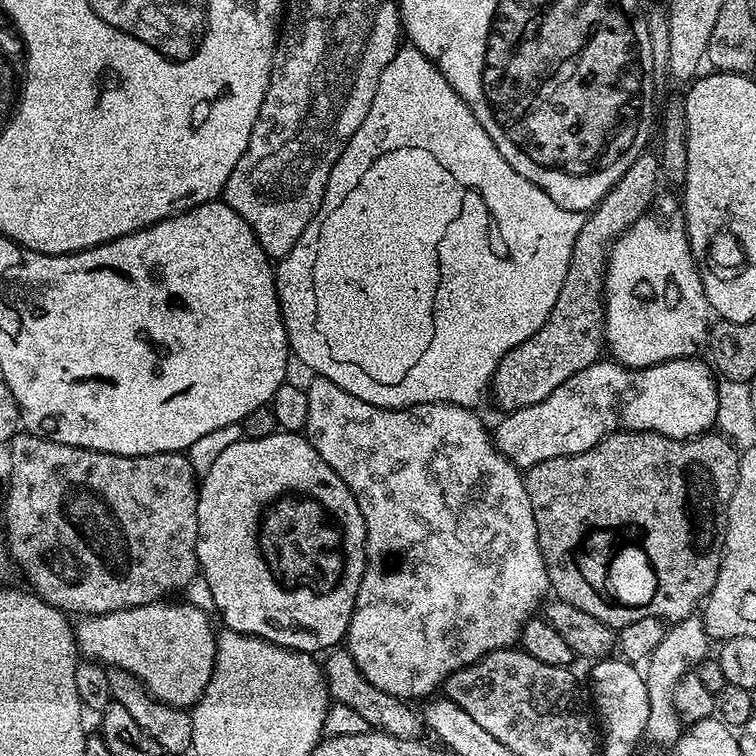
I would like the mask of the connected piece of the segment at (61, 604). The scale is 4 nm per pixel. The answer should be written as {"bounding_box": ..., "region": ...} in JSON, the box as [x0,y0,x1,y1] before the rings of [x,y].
{"bounding_box":[4,434,198,617],"region":[[[21,434],[16,436],[10,445],[12,451],[12,477],[8,480],[8,497],[4,500],[4,528],[8,531],[6,543],[10,549],[11,555],[14,557],[14,564],[24,571],[24,576],[28,579],[27,587],[31,589],[35,595],[41,600],[45,600],[50,606],[59,608],[65,614],[73,614],[72,612],[80,612],[81,617],[85,616],[101,616],[102,614],[110,614],[118,610],[126,610],[127,608],[137,608],[138,606],[146,606],[163,601],[171,592],[178,593],[184,590],[192,578],[198,575],[198,565],[196,562],[196,543],[198,542],[198,474],[192,469],[192,464],[188,460],[184,452],[159,452],[158,454],[146,454],[145,456],[119,456],[118,454],[110,454],[109,452],[95,452],[89,448],[79,448],[78,446],[66,446],[59,444],[53,440],[45,440],[41,437],[31,434]]]}

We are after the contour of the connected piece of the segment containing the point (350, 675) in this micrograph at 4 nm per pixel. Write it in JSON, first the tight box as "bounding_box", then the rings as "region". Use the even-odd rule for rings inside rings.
{"bounding_box":[322,650,422,740],"region":[[[332,650],[323,657],[322,660],[322,680],[326,685],[326,692],[340,704],[345,704],[356,716],[361,716],[365,720],[369,729],[385,732],[399,740],[415,740],[422,732],[422,716],[411,707],[411,703],[400,700],[397,696],[386,694],[370,682],[366,682],[364,675],[356,668],[350,653],[346,650]]]}

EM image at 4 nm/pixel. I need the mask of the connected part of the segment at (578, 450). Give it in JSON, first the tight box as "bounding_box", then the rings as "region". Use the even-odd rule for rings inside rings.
{"bounding_box":[494,358,718,470],"region":[[[700,358],[664,360],[648,368],[604,363],[594,363],[566,378],[566,382],[562,382],[554,394],[542,398],[542,402],[507,413],[496,432],[494,428],[496,449],[511,464],[527,470],[550,458],[582,454],[619,428],[691,440],[694,436],[705,435],[717,423],[718,380],[713,369],[705,361],[704,365]]]}

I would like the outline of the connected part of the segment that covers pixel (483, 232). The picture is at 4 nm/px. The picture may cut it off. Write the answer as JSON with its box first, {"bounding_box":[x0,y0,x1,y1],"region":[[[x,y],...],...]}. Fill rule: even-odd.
{"bounding_box":[275,46,585,409],"region":[[[401,46],[394,54],[392,61],[386,66],[386,70],[382,70],[382,78],[378,78],[378,90],[374,90],[374,102],[370,102],[370,110],[366,113],[366,118],[362,118],[362,126],[358,126],[358,130],[354,130],[354,134],[346,142],[338,162],[330,170],[330,178],[328,185],[324,187],[324,197],[319,210],[306,226],[306,230],[302,230],[298,242],[294,242],[294,250],[287,252],[283,260],[275,265],[276,293],[280,296],[280,312],[284,316],[284,325],[288,331],[288,346],[291,355],[295,359],[297,356],[312,371],[312,374],[325,376],[330,382],[342,386],[342,390],[354,394],[354,398],[362,398],[362,402],[370,402],[374,406],[409,408],[415,404],[456,404],[460,408],[475,409],[477,407],[475,404],[483,396],[485,399],[492,375],[501,358],[510,350],[514,350],[514,346],[518,346],[522,341],[530,338],[533,332],[539,331],[541,325],[546,322],[554,302],[558,302],[558,290],[562,290],[562,282],[566,278],[568,263],[572,257],[572,247],[582,230],[585,219],[585,213],[566,210],[562,206],[558,206],[558,202],[554,202],[554,198],[550,198],[550,194],[543,192],[534,182],[522,178],[522,174],[518,174],[518,170],[514,170],[514,166],[510,166],[510,162],[506,162],[506,158],[502,158],[502,154],[498,154],[498,146],[494,146],[490,134],[486,134],[486,130],[482,130],[482,126],[474,118],[470,106],[466,106],[466,102],[462,102],[462,98],[450,86],[450,82],[437,70],[436,63],[427,60],[416,48]]]}

